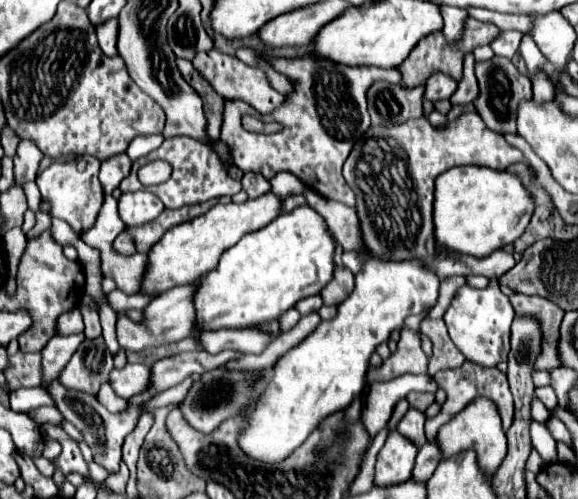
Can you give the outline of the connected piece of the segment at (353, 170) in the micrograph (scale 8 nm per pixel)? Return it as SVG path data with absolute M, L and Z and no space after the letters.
M465 111L445 127L433 127L427 117L409 119L395 127L369 127L353 145L343 165L343 177L357 197L357 215L369 255L401 261L425 259L425 263L437 271L439 279L447 275L501 277L515 265L513 255L501 249L485 259L457 255L457 251L439 251L437 257L433 257L433 183L437 175L457 165L507 169L519 161L523 161L523 153L511 147L501 133L485 127L477 111Z

